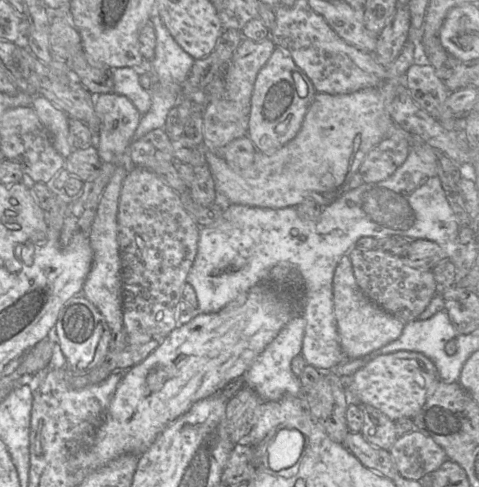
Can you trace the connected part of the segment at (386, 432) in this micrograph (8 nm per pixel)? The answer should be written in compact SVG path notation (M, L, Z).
M360 404L359 407L363 413L360 431L363 438L376 448L391 449L398 438L395 422L371 405Z

